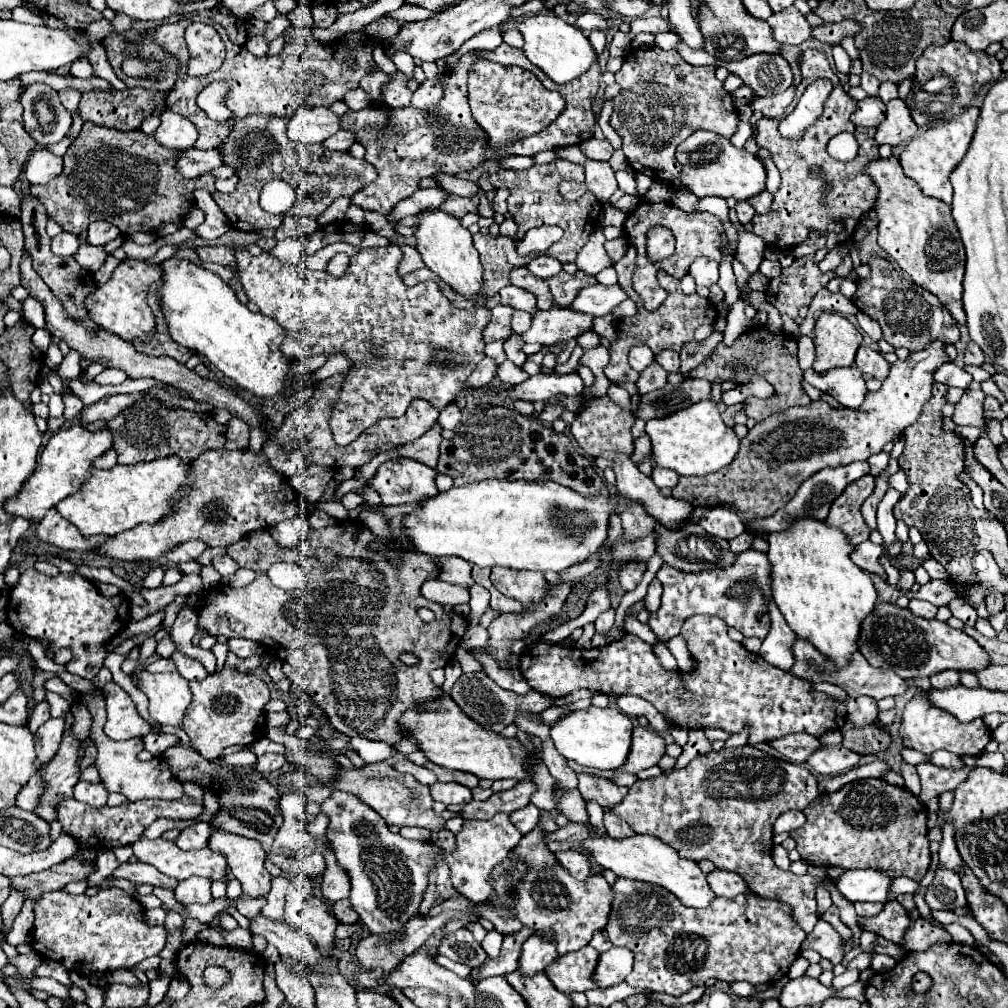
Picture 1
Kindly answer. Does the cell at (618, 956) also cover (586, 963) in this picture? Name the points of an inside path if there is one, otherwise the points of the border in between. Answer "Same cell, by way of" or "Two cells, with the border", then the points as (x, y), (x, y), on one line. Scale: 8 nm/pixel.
Two cells, with the border (599, 987), (599, 984), (593, 979), (593, 977), (598, 965), (600, 953)

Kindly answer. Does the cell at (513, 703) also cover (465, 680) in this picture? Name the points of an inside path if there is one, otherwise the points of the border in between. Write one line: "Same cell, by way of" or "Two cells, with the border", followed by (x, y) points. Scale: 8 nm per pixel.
Same cell, by way of (511, 702), (495, 696)

